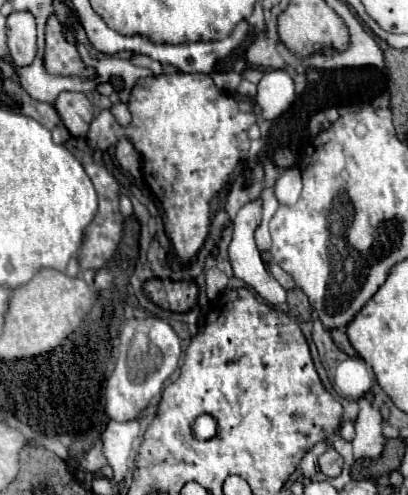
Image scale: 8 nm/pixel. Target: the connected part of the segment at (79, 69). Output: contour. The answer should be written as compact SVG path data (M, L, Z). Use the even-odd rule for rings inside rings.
M54 15L46 23L44 65L50 73L60 73L60 75L92 75L94 73L80 61L76 47L64 39L62 25Z

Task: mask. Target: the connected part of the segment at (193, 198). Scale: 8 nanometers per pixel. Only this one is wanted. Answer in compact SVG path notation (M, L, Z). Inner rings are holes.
M172 73L160 77L138 79L132 87L128 109L132 123L120 129L120 135L128 137L136 151L144 159L144 179L152 193L160 199L164 209L164 231L172 241L174 257L180 265L188 265L206 241L210 227L210 199L224 187L230 173L248 151L248 127L256 123L254 113L240 113L238 103L228 93L220 91L210 75L204 73Z

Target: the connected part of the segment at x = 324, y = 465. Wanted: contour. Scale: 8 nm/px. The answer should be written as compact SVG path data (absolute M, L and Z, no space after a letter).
M329 449L318 460L319 469L324 475L330 478L337 477L342 471L342 457L336 450Z

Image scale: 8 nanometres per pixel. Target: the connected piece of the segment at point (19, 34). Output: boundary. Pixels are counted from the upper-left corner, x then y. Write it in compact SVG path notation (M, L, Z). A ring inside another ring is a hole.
M30 13L8 17L8 47L16 67L28 67L36 59L36 23Z

